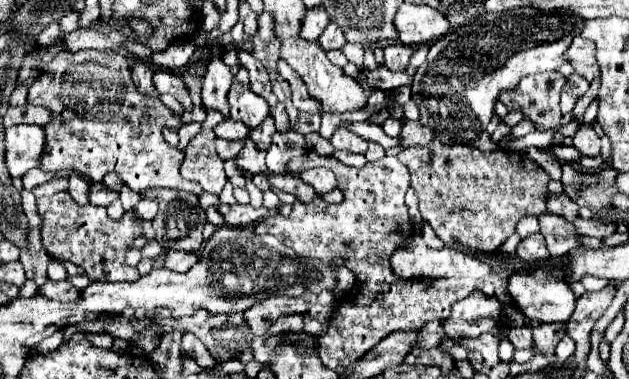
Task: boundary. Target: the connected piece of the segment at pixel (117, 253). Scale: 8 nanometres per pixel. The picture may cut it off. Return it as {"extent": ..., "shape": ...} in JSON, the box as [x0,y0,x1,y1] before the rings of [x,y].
{"extent":[37,191,142,281],"shape":[[[66,191],[37,198],[37,207],[43,217],[41,240],[43,247],[56,261],[72,261],[80,265],[92,281],[138,281],[138,269],[126,263],[126,251],[142,237],[142,227],[136,223],[136,211],[130,209],[120,221],[112,221],[104,207],[80,207]]]}

